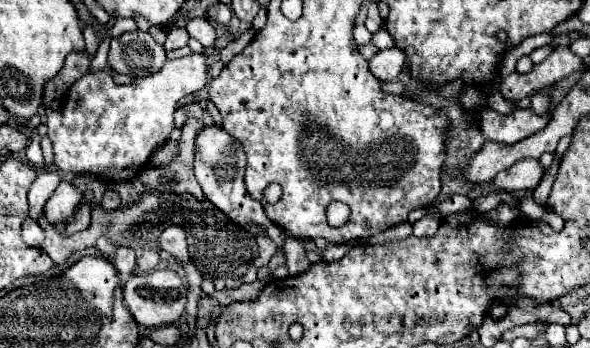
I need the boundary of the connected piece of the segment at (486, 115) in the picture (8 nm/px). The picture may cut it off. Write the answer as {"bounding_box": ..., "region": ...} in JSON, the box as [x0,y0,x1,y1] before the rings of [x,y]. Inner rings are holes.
{"bounding_box":[481,107,551,143],"region":[[[486,107],[481,111],[481,131],[485,139],[497,143],[517,143],[549,123],[551,115],[537,115],[533,109],[515,109],[511,115],[501,115]]]}

